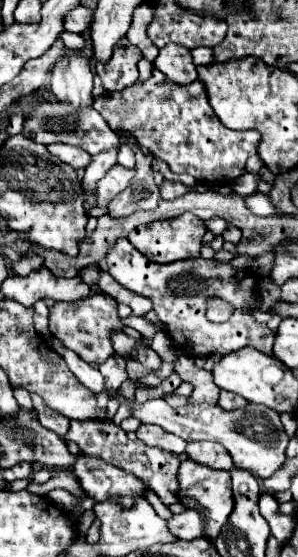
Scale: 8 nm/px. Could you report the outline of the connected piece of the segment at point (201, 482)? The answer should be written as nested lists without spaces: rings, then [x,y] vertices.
[[[190,459],[180,463],[178,469],[178,497],[188,497],[192,507],[202,513],[204,519],[204,537],[214,541],[222,529],[222,525],[228,521],[232,509],[234,509],[234,497],[232,497],[232,483],[228,471],[216,471],[210,467],[200,467],[198,463],[192,463]]]

